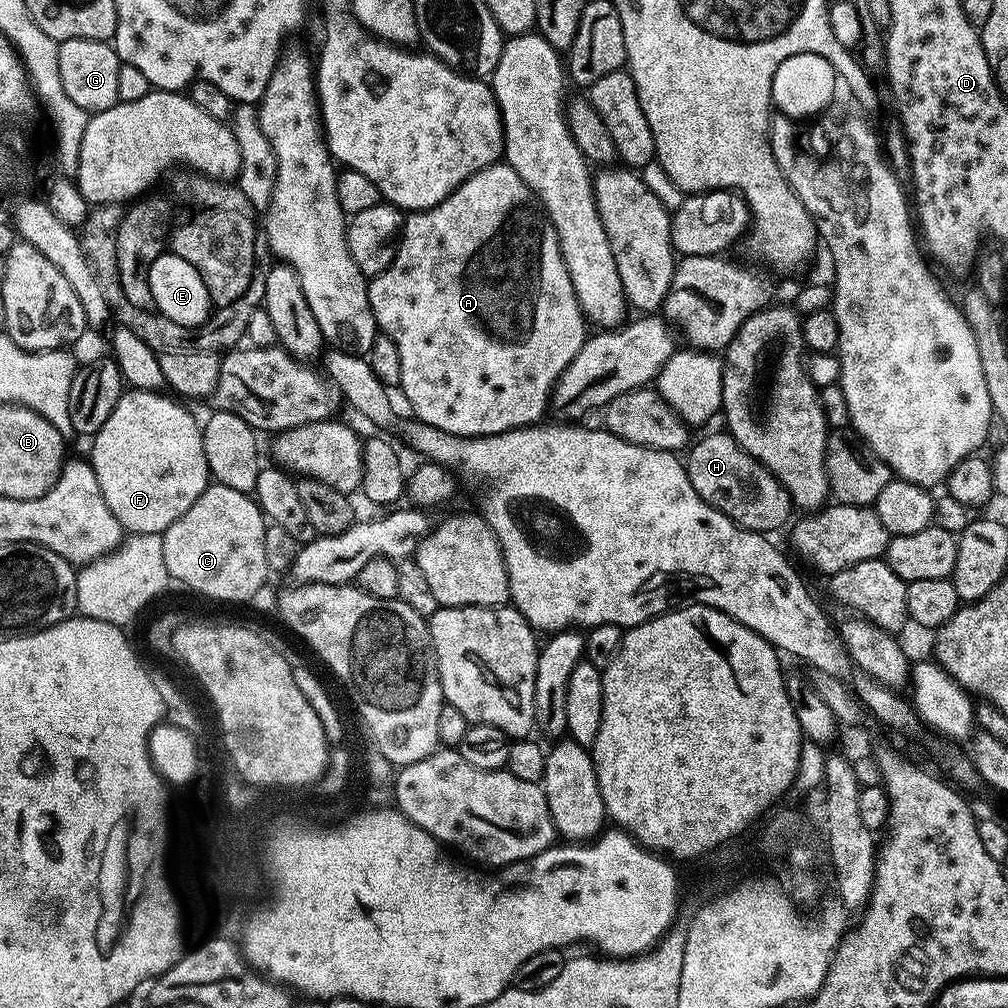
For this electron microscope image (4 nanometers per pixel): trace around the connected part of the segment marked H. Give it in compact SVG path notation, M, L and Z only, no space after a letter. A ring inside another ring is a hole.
M727 431L712 432L695 444L696 441L687 453L686 467L690 486L698 490L707 504L714 505L719 512L729 516L739 528L751 532L772 534L775 528L789 523L788 515L794 512L794 505L787 490L764 465L739 447Z

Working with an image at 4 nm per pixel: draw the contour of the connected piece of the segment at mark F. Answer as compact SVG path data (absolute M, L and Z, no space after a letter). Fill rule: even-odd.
M125 391L114 406L110 418L106 418L102 430L98 430L90 440L90 444L92 444L90 463L94 474L98 478L98 486L102 486L102 498L106 498L106 506L110 506L114 518L118 518L121 526L132 534L137 532L141 532L142 534L162 534L173 522L178 518L182 518L182 514L186 514L186 510L190 510L190 506L194 506L194 502L198 502L198 498L208 489L210 483L206 450L203 449L204 430L201 421L196 421L195 414L192 413L190 409L183 408L183 406L180 405L183 403L181 403L179 399L173 398L171 395L168 395L169 397L164 395L165 394L161 394L160 392Z

